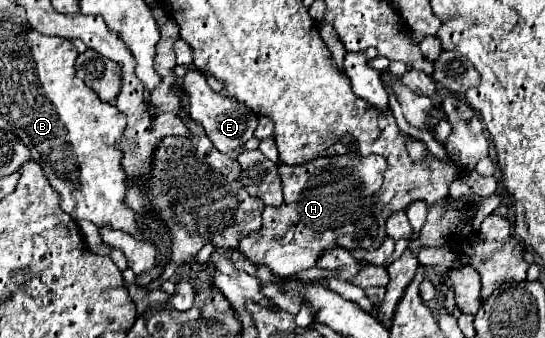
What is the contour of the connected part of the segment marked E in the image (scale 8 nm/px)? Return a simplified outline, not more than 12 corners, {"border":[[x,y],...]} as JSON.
{"border":[[189,70],[189,116],[217,150],[233,152],[253,136],[257,114],[213,92]]}

